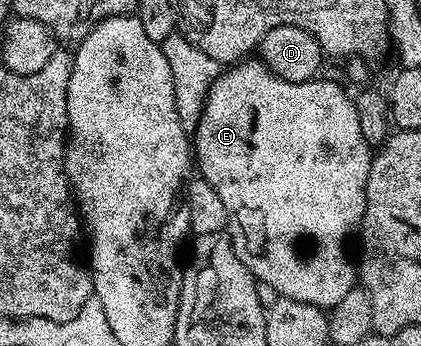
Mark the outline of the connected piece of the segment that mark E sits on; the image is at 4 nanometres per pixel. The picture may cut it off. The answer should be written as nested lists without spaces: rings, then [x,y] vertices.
[[[245,58],[231,65],[227,70],[221,71],[214,86],[210,86],[194,133],[195,167],[197,169],[200,167],[199,175],[206,182],[210,182],[210,186],[214,186],[218,198],[222,198],[222,203],[226,205],[228,215],[226,232],[232,241],[233,250],[240,255],[240,261],[252,271],[259,283],[274,286],[274,290],[281,298],[306,302],[310,306],[318,306],[325,310],[338,306],[338,302],[342,302],[342,298],[346,298],[346,294],[350,294],[350,290],[358,284],[358,272],[353,261],[351,264],[344,257],[344,239],[351,232],[353,235],[364,219],[366,178],[370,174],[374,155],[373,149],[369,148],[368,143],[362,138],[362,126],[358,126],[356,101],[351,95],[347,96],[340,87],[337,81],[327,78],[313,78],[301,84],[291,84],[265,68],[263,60]]]

